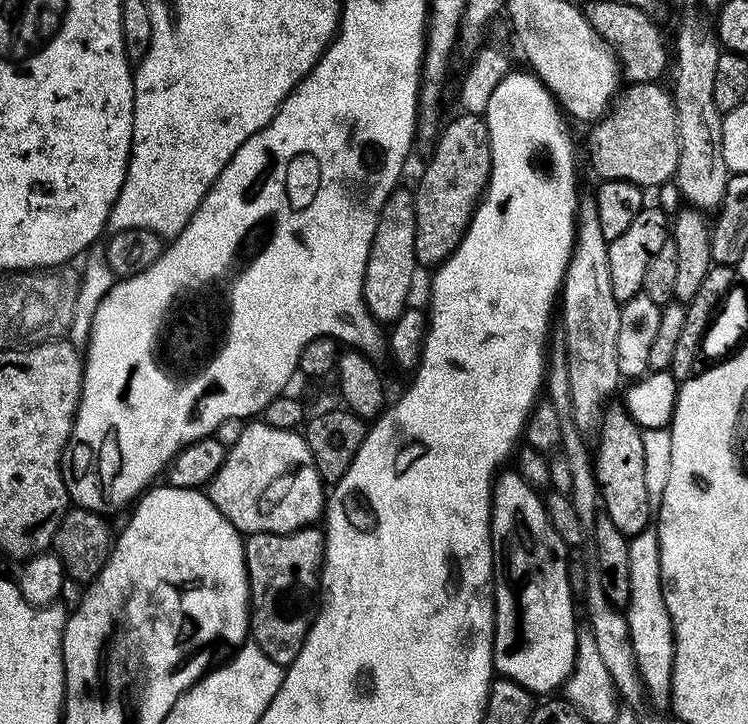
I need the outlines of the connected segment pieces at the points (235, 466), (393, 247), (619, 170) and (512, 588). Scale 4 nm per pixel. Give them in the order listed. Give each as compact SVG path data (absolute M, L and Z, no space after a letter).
M256 422L245 423L238 442L227 449L227 456L209 482L206 494L214 502L215 508L241 534L269 532L284 536L288 532L298 531L299 528L315 525L316 519L319 516L321 519L326 512L326 484L318 474L318 466L314 466L310 446L306 446L299 431L278 430L263 422L252 423Z
M400 186L390 194L386 206L382 206L364 275L364 301L377 322L395 322L409 307L408 295L416 280L416 268L416 197Z
M629 83L618 103L603 118L591 125L588 160L600 180L625 180L651 190L675 177L678 170L678 122L676 103L663 83Z
M515 470L501 471L495 477L492 486L492 558L494 561L494 611L496 614L496 633L492 643L492 667L503 679L518 682L527 692L533 694L539 694L539 692L548 692L544 694L555 693L552 691L555 688L557 691L563 685L576 666L577 601L572 594L570 574L568 573L570 549L568 545L562 542L562 538L558 538L558 530L554 530L554 522L550 522L550 518L544 509L541 493L528 485Z

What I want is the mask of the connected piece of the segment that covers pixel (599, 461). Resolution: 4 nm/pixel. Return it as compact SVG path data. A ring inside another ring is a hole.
M623 403L614 404L605 407L600 417L596 450L594 446L594 469L603 515L614 522L624 536L631 538L649 531L654 520L654 506L646 490L646 453L642 450L644 433L632 421Z

